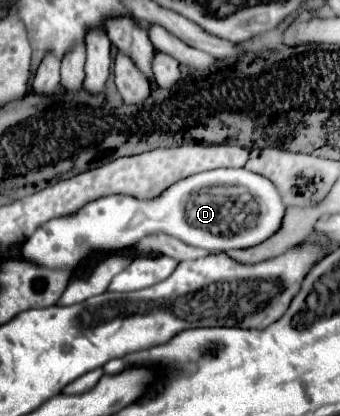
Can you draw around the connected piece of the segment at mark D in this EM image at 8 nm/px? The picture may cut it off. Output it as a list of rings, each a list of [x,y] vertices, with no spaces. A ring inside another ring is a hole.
[[[220,168],[220,170],[208,170],[194,176],[188,176],[176,184],[172,184],[166,192],[162,192],[154,200],[136,200],[132,196],[104,196],[100,200],[88,202],[80,212],[64,218],[54,218],[40,226],[32,238],[26,240],[22,246],[22,258],[24,260],[38,260],[38,264],[44,264],[44,268],[68,268],[74,272],[88,256],[100,254],[100,252],[120,252],[128,248],[130,244],[136,244],[140,238],[164,232],[188,246],[204,248],[210,252],[228,252],[236,248],[252,248],[272,232],[280,230],[282,218],[284,218],[286,206],[280,198],[280,192],[276,186],[254,172],[248,172],[246,168]]]

